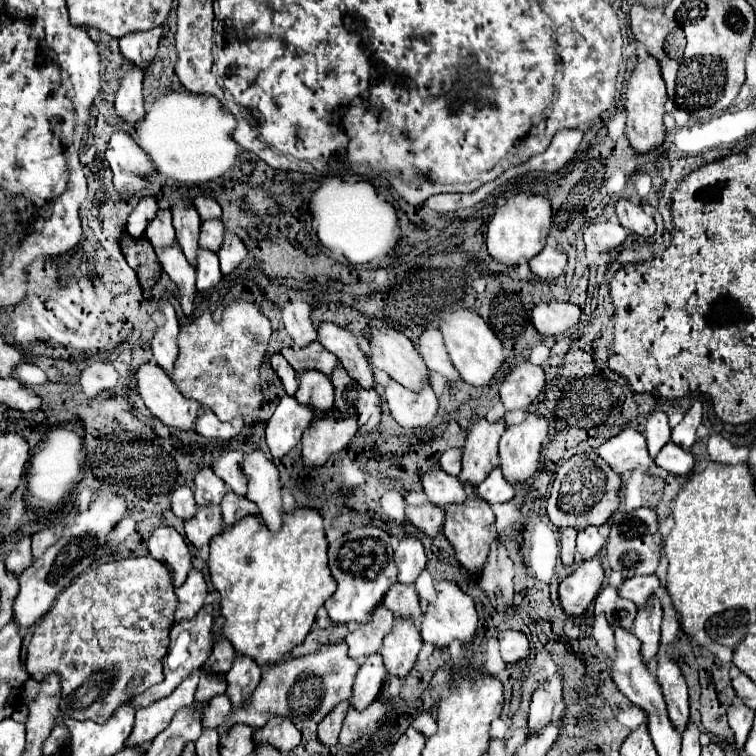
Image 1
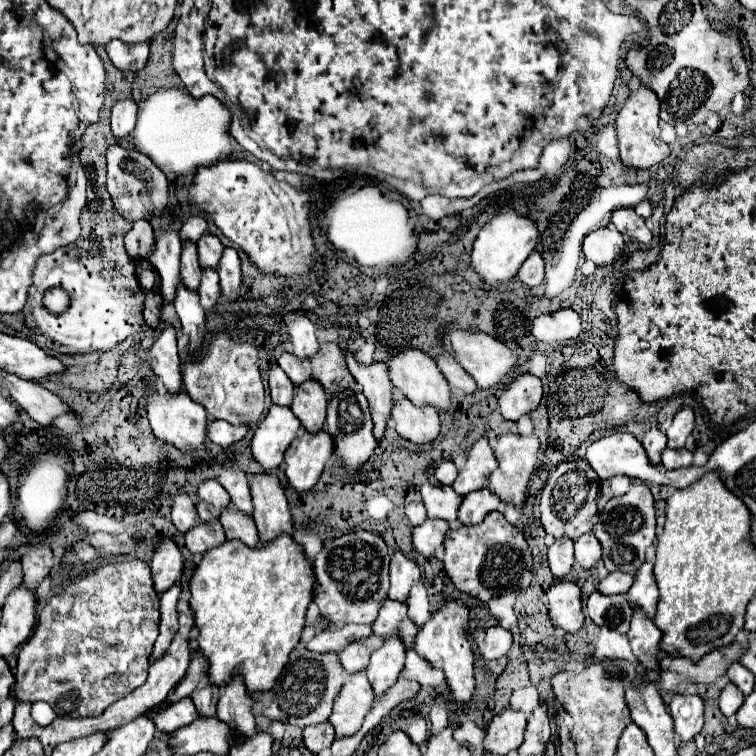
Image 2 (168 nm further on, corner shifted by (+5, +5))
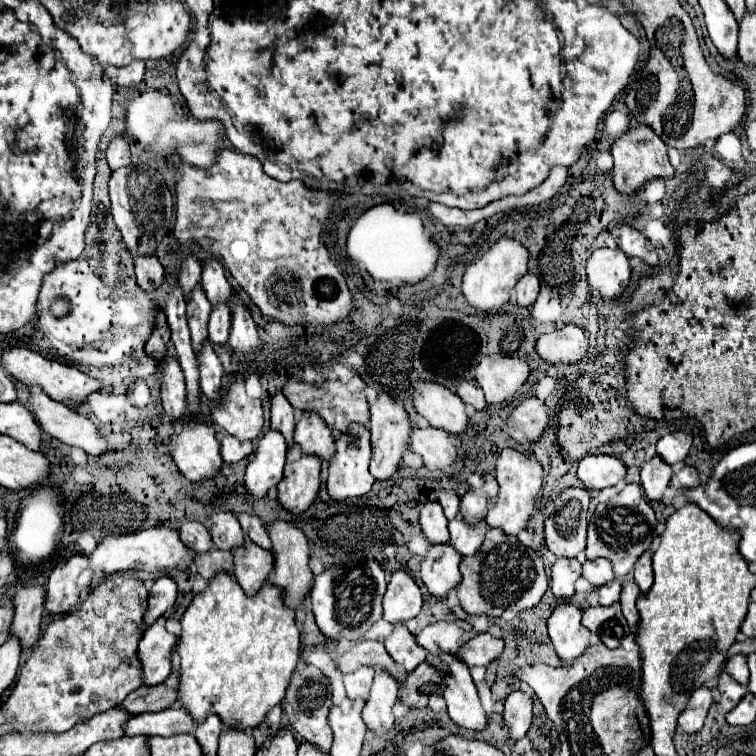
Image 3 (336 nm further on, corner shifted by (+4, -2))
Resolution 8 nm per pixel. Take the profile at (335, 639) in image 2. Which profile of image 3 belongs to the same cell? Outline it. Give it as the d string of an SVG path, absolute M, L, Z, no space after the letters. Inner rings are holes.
M364 639L356 643L352 649L348 649L340 659L336 659L336 667L340 673L350 673L360 665L372 665L374 669L384 669L398 681L404 681L404 673L400 673L400 667L392 661L392 657L386 653L386 647L380 641Z

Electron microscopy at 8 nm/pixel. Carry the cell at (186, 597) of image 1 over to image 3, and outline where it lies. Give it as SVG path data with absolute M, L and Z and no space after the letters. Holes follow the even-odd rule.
M160 617L144 631L144 639L140 641L140 661L146 685L158 685L170 675L176 643L178 637L166 631L166 617Z

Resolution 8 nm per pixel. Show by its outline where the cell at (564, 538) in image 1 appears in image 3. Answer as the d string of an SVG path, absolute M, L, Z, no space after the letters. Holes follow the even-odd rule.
M560 557L556 559L556 563L552 565L552 581L550 581L550 589L556 597L568 599L574 593L574 583L582 573L582 565L578 559L568 559L568 557Z

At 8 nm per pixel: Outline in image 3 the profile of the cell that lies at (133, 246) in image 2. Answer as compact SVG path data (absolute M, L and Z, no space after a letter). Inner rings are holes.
M136 255L134 257L136 279L144 291L152 291L164 281L164 267L156 259L156 255Z

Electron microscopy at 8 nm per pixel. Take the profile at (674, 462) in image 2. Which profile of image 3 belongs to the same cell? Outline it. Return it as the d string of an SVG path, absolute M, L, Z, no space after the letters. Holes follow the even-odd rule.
M684 465L678 473L672 475L672 481L670 481L670 487L674 489L692 489L698 485L700 485L698 471L692 465Z

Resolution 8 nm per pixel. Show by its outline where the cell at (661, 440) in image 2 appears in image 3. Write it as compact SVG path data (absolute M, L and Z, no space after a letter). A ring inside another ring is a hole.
M654 455L646 463L642 463L640 477L642 477L642 489L646 497L650 501L660 501L670 483L672 469L668 463L664 463L664 459L660 459L660 455Z

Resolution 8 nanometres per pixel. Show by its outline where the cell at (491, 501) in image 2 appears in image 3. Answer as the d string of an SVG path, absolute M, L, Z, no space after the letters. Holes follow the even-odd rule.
M458 513L454 519L448 523L450 527L450 543L462 553L462 555L472 555L474 551L480 549L488 523L486 519L478 519L476 523L466 523L462 513Z

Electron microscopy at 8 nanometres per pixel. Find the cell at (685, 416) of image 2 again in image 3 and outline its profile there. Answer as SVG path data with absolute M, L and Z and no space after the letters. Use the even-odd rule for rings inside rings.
M672 431L668 435L664 435L658 443L656 443L656 453L668 463L680 463L686 459L688 451L692 447L692 433L688 431Z

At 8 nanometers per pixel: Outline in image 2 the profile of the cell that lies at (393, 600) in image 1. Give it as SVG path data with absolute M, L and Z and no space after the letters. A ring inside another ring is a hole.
M385 600L379 612L379 618L373 622L373 634L379 638L399 636L407 650L411 650L419 628L407 618L407 606L401 602Z

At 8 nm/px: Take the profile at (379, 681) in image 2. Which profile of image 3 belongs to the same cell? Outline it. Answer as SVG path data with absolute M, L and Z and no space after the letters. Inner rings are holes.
M378 669L374 675L370 697L362 709L364 723L376 735L384 735L392 727L394 723L392 707L396 701L398 701L398 681L390 673Z

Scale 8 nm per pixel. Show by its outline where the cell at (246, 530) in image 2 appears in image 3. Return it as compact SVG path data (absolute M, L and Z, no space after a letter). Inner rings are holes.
M250 539L244 545L232 549L234 555L234 577L244 589L246 595L254 595L260 585L266 581L268 571L272 569L270 551L258 547Z

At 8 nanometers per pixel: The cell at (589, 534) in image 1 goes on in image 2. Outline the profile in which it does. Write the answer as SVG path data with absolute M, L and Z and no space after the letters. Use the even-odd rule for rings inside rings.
M583 534L579 540L575 540L575 560L585 570L593 568L601 560L601 544L595 534Z

